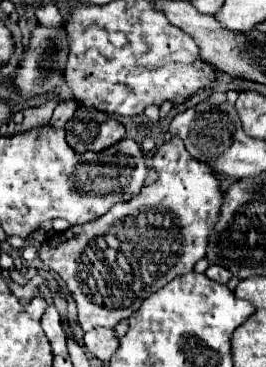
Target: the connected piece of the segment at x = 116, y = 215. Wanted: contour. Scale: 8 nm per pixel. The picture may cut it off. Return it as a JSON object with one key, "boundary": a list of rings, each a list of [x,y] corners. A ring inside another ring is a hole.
{"boundary":[[[181,139],[163,143],[153,157],[153,165],[159,173],[159,179],[153,185],[143,187],[141,193],[131,201],[117,203],[109,209],[109,213],[93,223],[73,225],[67,231],[55,233],[39,249],[39,259],[63,279],[67,291],[75,299],[77,321],[83,331],[95,329],[97,325],[115,327],[121,319],[131,317],[143,299],[165,287],[171,279],[189,273],[195,263],[205,257],[209,233],[219,219],[219,207],[223,201],[223,193],[219,189],[219,181],[213,177],[213,169],[189,157]]]}

